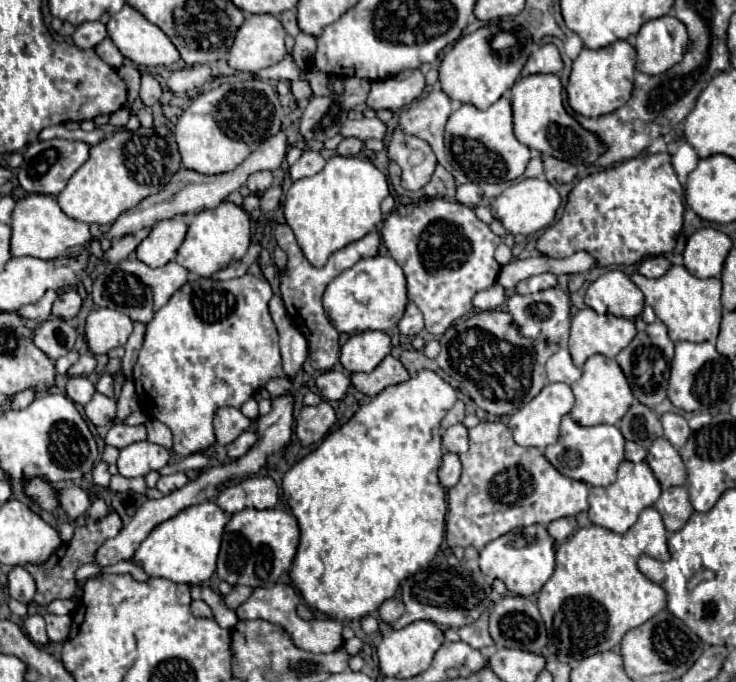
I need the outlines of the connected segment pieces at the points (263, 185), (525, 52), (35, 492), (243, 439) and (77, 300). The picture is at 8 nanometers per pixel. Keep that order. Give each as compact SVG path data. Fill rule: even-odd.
M264 170L264 172L252 174L252 176L248 178L246 186L248 186L250 192L254 192L254 194L262 194L264 190L268 190L268 188L272 186L272 180L274 180L274 178L272 178L272 172Z
M488 22L486 26L456 40L456 44L444 54L438 66L438 80L450 100L458 100L464 104L472 104L478 110L486 110L518 80L520 70L524 68L534 42L530 40L530 34L524 28L516 26L514 46L506 50L494 50L492 40L498 32L500 32L500 24Z
M32 478L26 486L24 492L34 498L44 510L54 510L58 506L58 494L54 488L50 488L46 482L42 482L42 478Z
M246 430L246 432L242 432L234 442L230 442L228 446L226 446L226 450L228 450L228 456L232 458L232 460L236 460L236 458L242 458L252 446L254 446L254 442L258 440L258 436L256 436L256 432L252 432L252 430Z
M72 288L72 290L62 290L52 306L52 314L58 316L58 318L76 318L76 314L80 312L82 308L82 298L78 296L78 292Z

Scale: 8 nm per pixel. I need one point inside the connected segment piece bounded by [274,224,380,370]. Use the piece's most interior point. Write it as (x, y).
(302, 289)

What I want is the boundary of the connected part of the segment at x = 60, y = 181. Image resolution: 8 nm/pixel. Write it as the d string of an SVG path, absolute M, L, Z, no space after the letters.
M38 140L26 146L24 150L24 160L16 170L16 180L18 184L28 192L28 194L50 194L58 196L70 176L86 162L90 146L84 142L70 142L70 140Z

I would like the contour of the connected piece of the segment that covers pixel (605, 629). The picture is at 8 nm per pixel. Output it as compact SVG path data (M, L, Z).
M654 508L642 510L638 522L624 534L614 534L602 526L578 528L566 542L556 548L556 570L538 594L538 608L548 630L548 650L556 654L560 662L576 666L586 656L614 650L628 630L644 624L666 608L666 592L648 580L636 566L640 554L662 560L670 558L666 528L662 516Z

